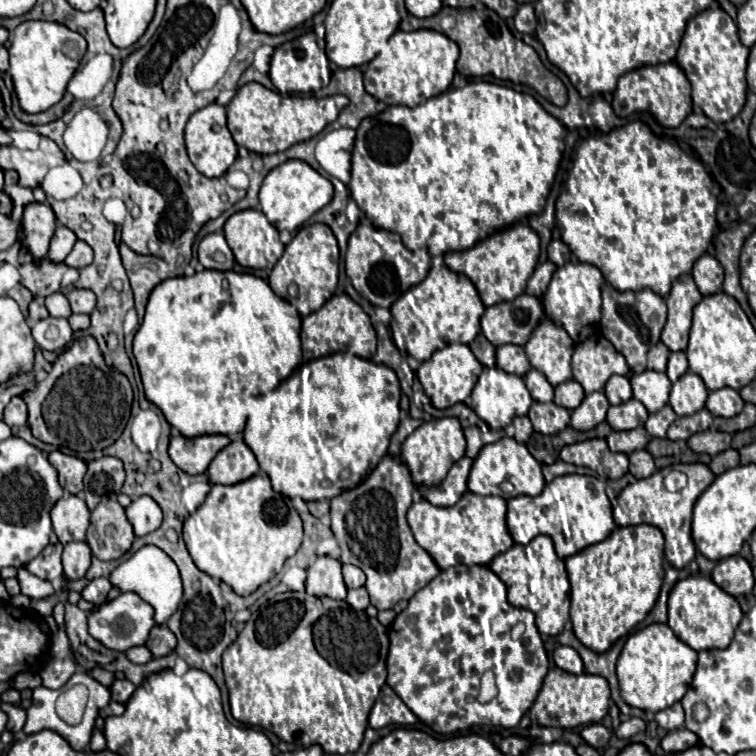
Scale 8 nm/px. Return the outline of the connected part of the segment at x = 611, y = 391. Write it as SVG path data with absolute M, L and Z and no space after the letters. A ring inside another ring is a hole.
M616 375L616 377L610 377L606 387L604 387L604 393L610 401L610 405L620 405L620 403L626 403L632 399L632 387L630 387L630 379L628 377L622 377L622 375Z

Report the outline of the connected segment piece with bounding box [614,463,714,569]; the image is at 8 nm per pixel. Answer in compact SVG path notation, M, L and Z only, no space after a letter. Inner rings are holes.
M702 463L672 465L672 467L666 467L666 469L660 469L660 471L656 471L652 477L646 477L646 479L640 479L640 481L636 481L636 483L630 483L630 485L618 495L618 505L616 505L616 509L614 509L614 523L616 523L618 527L640 525L640 523L648 523L648 525L658 527L658 529L662 531L664 539L666 539L666 549L664 549L664 553L666 553L668 563L670 563L674 569L684 569L684 567L694 559L694 555L696 555L694 541L692 541L692 535L690 535L692 507L694 507L696 499L700 497L700 493L702 493L712 481L714 481L714 473L712 473L706 465L702 465Z

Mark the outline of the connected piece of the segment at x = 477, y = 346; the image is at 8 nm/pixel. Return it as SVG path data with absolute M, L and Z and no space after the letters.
M478 335L472 343L470 343L470 349L474 353L474 357L484 365L484 367L494 367L496 365L496 347L484 337L484 335Z

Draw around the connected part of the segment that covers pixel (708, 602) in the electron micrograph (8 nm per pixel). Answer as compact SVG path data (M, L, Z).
M694 575L678 581L668 599L668 627L694 651L726 649L734 637L740 619L742 609L738 601L704 575Z

